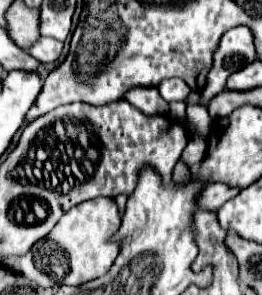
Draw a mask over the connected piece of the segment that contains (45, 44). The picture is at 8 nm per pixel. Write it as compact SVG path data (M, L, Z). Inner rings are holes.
M39 38L39 42L35 42L33 48L29 48L29 52L39 62L57 62L63 54L63 42L55 38Z

